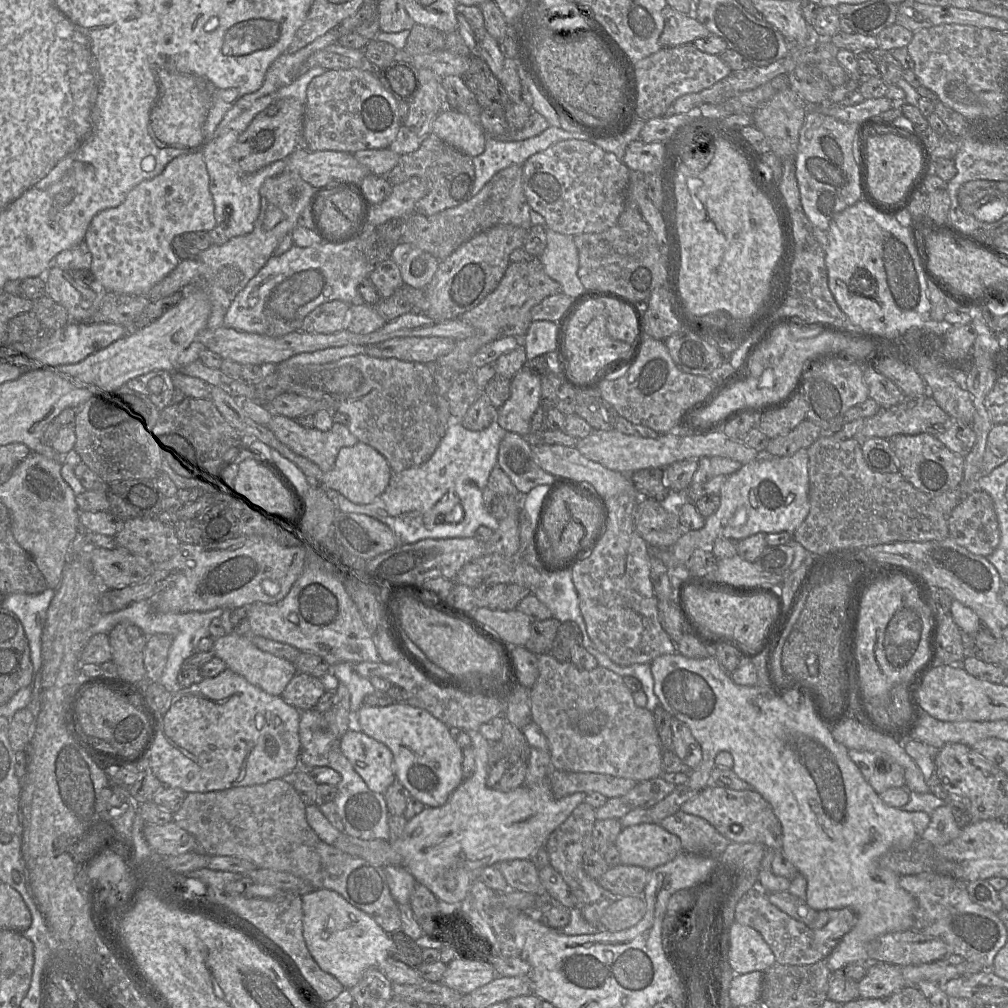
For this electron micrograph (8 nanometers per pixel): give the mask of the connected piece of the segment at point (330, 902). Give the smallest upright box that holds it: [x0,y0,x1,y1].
[303,889,392,989]

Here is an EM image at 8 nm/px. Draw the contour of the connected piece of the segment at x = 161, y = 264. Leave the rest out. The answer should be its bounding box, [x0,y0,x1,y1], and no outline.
[84,151,216,296]

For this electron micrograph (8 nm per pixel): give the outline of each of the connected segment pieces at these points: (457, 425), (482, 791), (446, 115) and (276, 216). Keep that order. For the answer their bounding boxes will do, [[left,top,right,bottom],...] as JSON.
[[336,414,506,544],[391,730,586,904],[432,108,487,157],[194,172,319,330]]

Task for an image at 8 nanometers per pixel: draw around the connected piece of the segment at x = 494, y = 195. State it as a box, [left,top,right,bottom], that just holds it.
[401,164,532,261]

